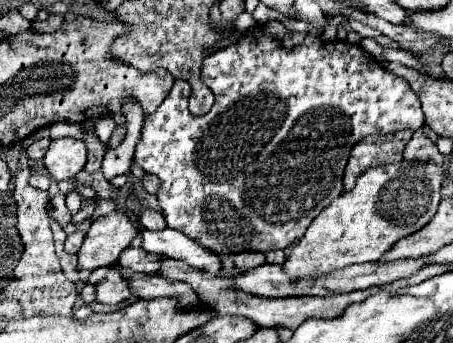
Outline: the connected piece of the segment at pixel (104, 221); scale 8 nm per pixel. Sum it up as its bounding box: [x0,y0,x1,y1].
[77,212,137,282]

